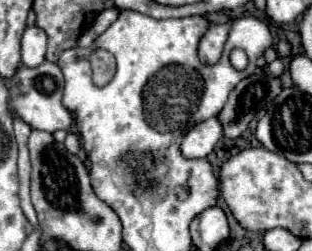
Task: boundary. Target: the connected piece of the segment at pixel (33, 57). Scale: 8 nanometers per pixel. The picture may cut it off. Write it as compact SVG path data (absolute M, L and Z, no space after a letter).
M35 25L27 27L23 31L21 37L21 61L27 67L37 67L45 61L45 47L47 47L47 39L45 39L45 31L37 29Z

